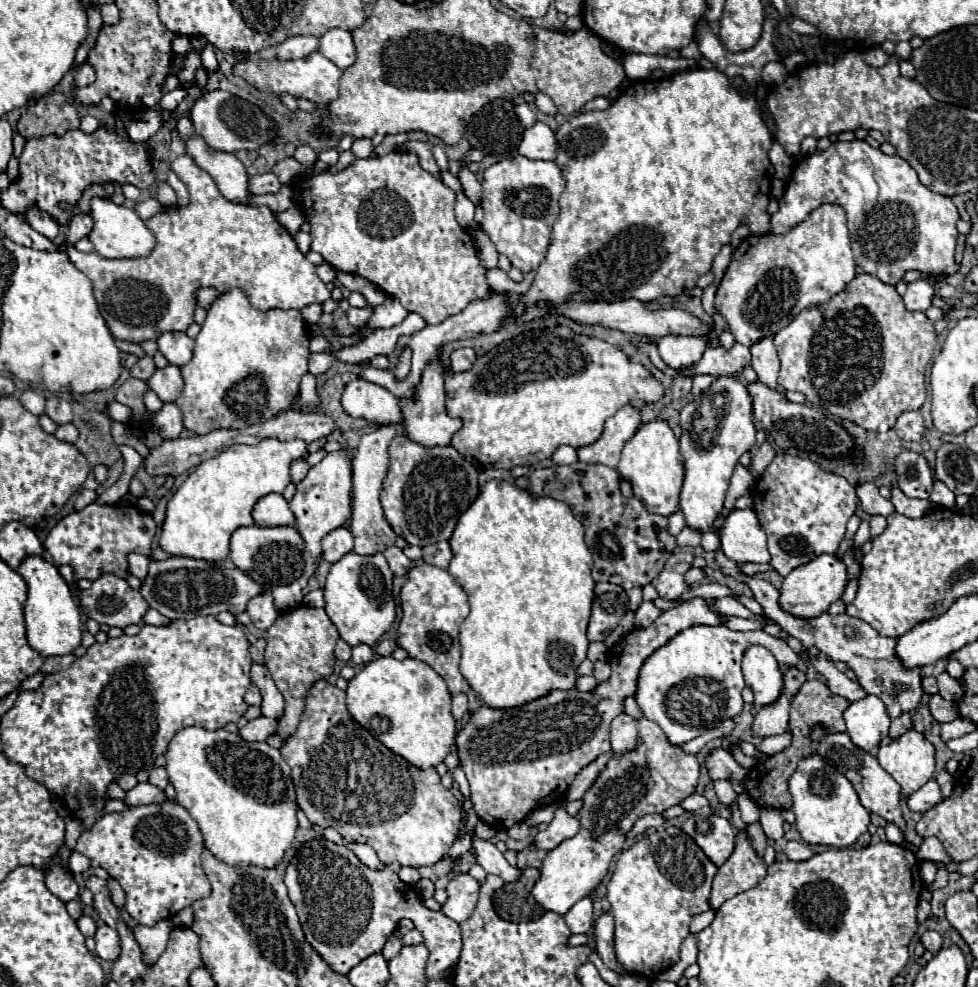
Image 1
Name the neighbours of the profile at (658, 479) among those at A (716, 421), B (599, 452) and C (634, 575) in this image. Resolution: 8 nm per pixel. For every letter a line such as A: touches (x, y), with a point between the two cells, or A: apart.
A: touches (683, 473)
B: touches (624, 446)
C: touches (647, 509)

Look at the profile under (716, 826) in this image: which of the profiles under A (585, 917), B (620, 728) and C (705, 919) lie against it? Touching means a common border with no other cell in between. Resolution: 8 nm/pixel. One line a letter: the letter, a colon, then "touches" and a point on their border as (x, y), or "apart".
A: apart
B: apart
C: apart

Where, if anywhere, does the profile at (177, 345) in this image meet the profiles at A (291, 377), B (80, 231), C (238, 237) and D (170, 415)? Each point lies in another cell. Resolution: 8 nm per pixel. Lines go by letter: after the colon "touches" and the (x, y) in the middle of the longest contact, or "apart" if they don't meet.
A: touches (192, 354)
B: apart
C: touches (170, 331)
D: apart

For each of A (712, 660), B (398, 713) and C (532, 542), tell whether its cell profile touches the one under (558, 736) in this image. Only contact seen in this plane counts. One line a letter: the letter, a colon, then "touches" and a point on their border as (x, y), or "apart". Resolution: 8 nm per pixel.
A: touches (666, 643)
B: touches (455, 741)
C: touches (528, 702)

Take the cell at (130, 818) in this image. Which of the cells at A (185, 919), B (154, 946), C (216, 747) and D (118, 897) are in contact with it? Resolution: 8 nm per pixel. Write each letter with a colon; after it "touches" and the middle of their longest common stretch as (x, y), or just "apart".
A: touches (179, 911)
B: touches (155, 923)
C: touches (192, 819)
D: touches (121, 888)

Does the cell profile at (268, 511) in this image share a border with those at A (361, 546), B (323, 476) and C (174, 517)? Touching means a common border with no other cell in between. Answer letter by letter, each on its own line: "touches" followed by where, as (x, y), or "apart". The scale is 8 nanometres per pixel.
A: apart
B: touches (292, 513)
C: touches (258, 500)

